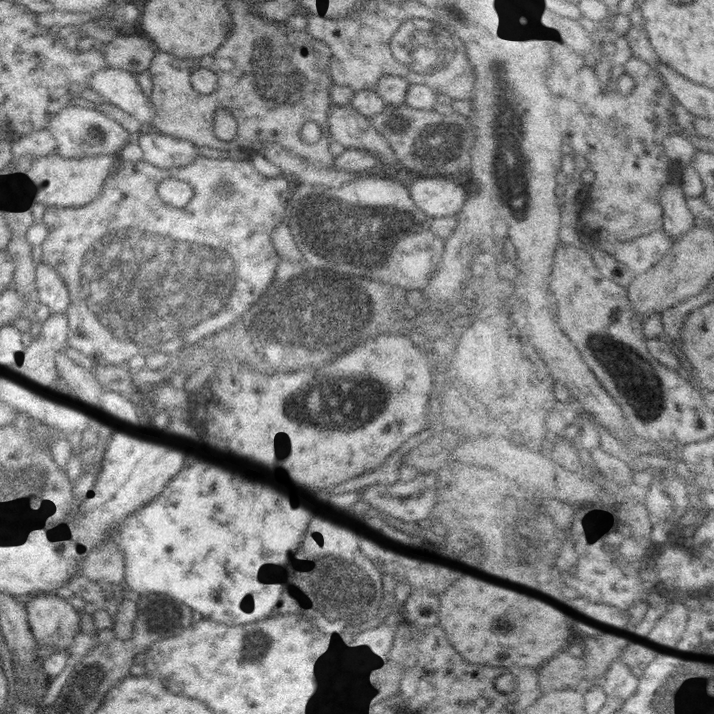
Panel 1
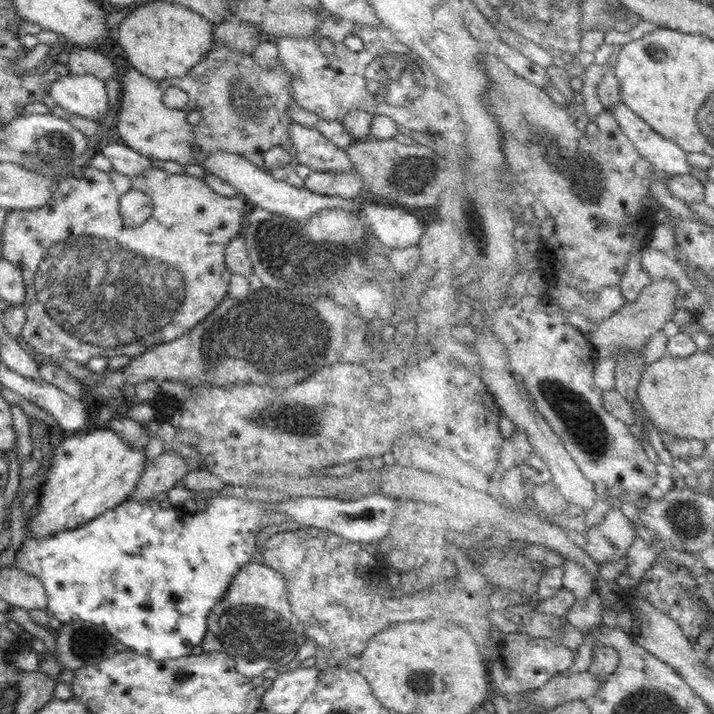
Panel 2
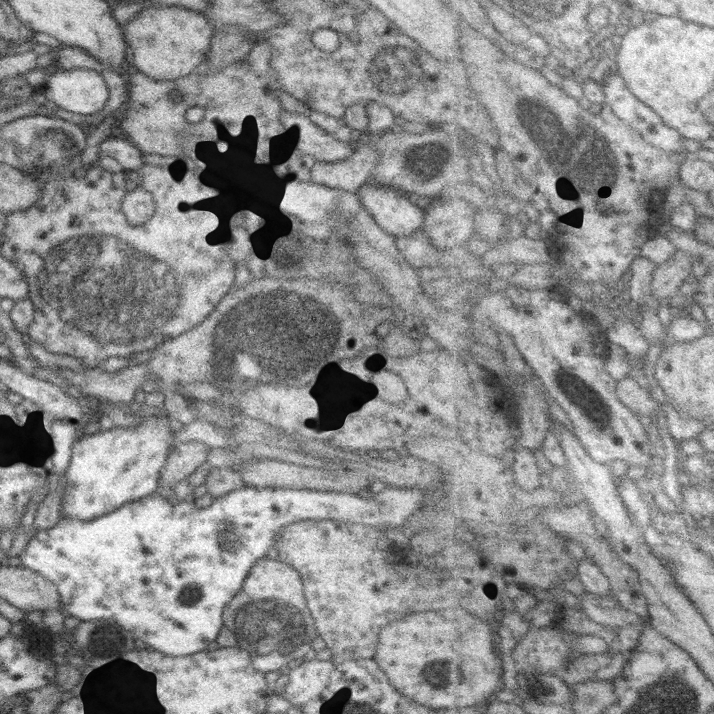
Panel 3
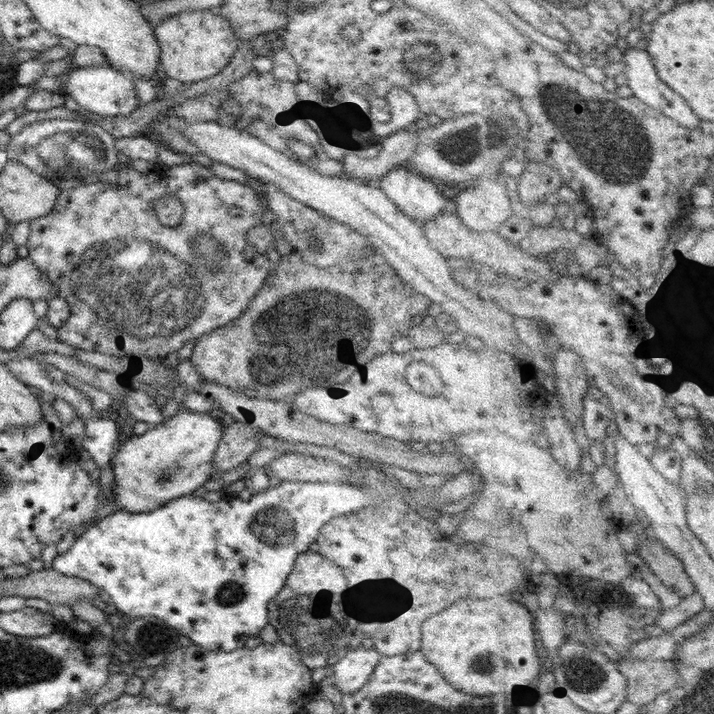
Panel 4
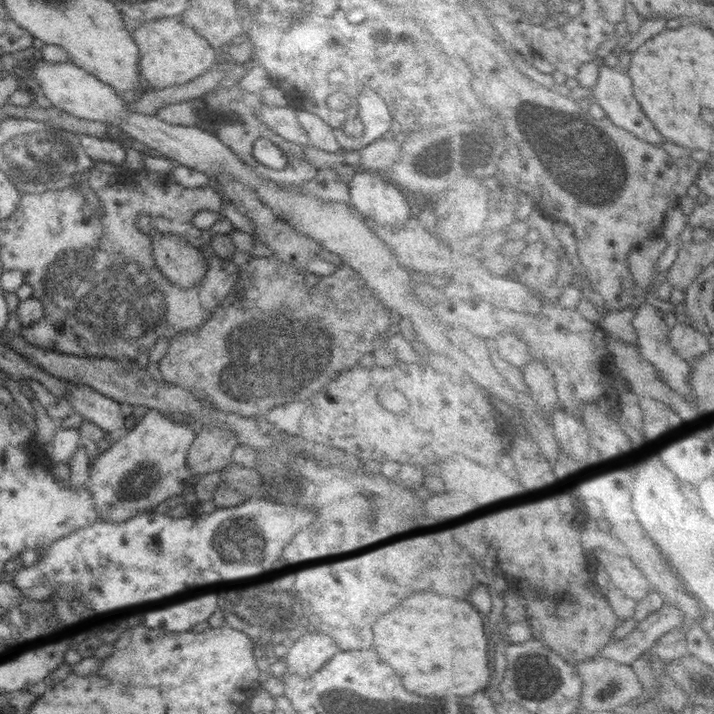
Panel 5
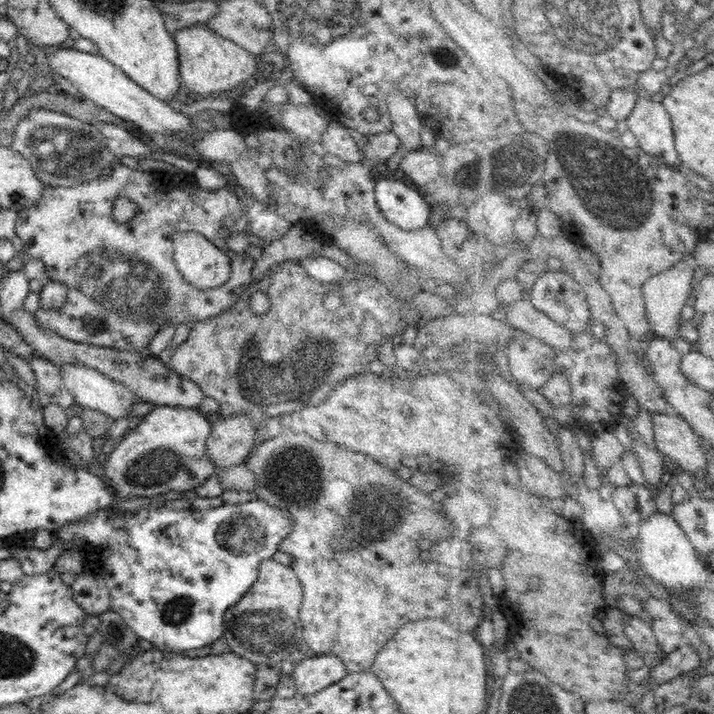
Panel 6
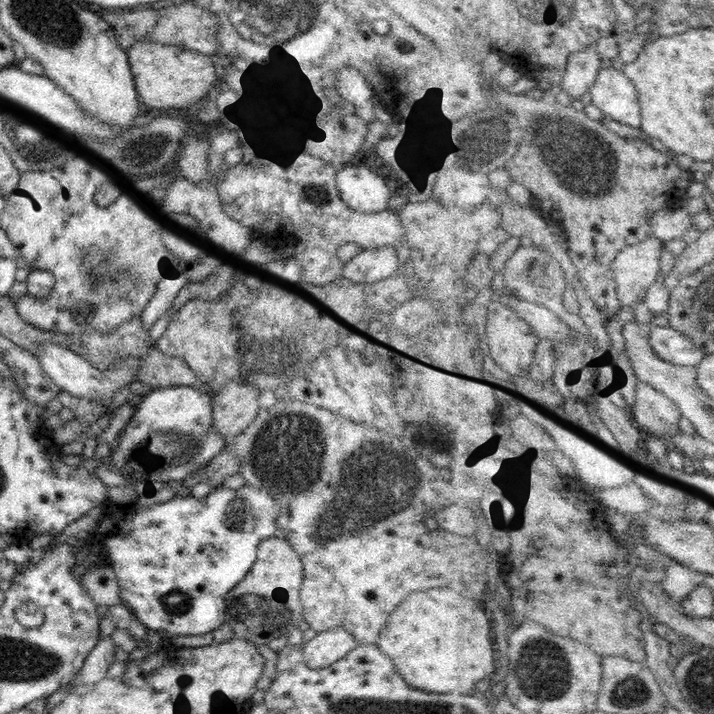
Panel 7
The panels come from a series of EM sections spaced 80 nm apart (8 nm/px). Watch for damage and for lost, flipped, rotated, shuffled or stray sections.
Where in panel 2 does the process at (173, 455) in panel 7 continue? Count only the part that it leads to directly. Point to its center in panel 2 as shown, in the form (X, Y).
(93, 472)

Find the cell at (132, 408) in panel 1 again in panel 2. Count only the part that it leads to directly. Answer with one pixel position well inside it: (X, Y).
(69, 412)

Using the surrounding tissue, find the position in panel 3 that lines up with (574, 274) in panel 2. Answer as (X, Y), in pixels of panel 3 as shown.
(580, 261)

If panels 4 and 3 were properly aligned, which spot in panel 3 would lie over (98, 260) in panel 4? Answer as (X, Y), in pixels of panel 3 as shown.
(66, 258)

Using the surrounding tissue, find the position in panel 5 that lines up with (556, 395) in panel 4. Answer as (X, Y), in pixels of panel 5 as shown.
(525, 424)

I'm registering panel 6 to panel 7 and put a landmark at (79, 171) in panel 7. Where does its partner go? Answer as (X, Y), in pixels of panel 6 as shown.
(96, 190)

